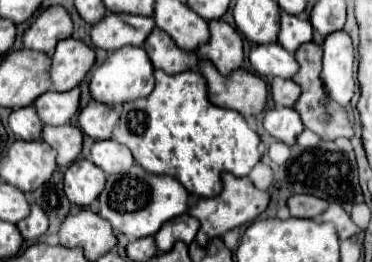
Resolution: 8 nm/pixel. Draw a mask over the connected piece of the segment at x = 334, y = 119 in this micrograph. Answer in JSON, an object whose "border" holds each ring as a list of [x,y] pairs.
{"border":[[[307,42],[307,44],[299,46],[299,50],[295,52],[295,58],[299,62],[299,72],[293,76],[293,82],[297,82],[301,86],[301,96],[293,108],[301,116],[303,126],[313,130],[315,134],[319,134],[323,140],[335,140],[339,136],[351,138],[353,136],[353,124],[349,122],[347,112],[339,104],[329,106],[327,96],[323,92],[321,78],[319,78],[319,74],[321,74],[321,48],[315,42]]]}

